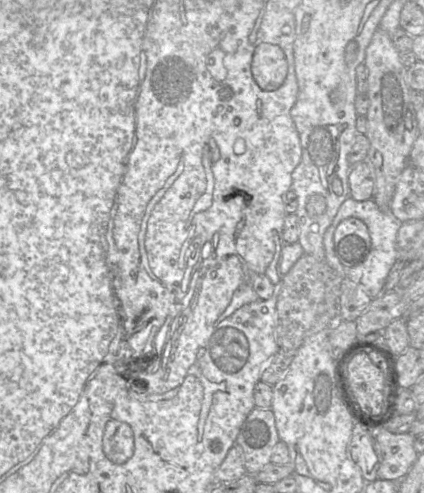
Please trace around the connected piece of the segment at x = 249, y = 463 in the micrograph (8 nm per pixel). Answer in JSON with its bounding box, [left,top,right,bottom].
[235,406,279,475]

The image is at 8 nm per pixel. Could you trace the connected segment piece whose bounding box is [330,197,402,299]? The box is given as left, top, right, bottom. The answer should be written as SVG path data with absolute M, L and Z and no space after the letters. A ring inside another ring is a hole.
M348 197L339 207L330 227L337 227L342 220L349 217L358 218L365 223L370 235L371 246L366 258L360 264L345 267L345 276L359 284L374 299L383 293L388 273L397 261L396 239L402 222L391 213L389 208L380 208L373 199L357 201Z

